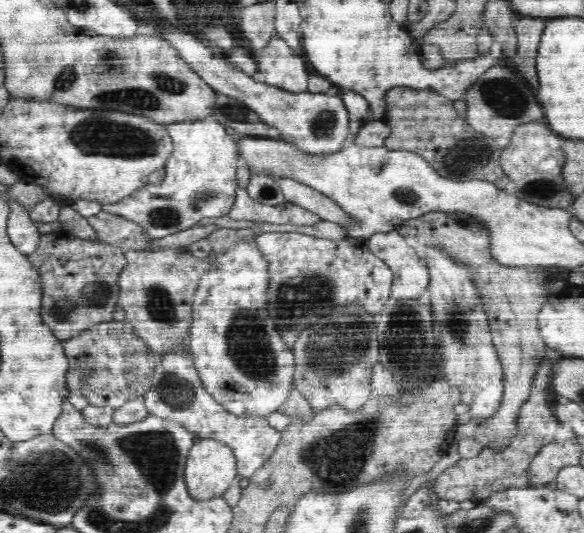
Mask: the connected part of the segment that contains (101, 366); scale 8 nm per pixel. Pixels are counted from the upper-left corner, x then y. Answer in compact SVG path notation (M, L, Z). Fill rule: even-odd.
M109 321L64 341L65 355L69 360L65 382L69 391L85 394L91 405L113 410L143 397L152 385L159 357L133 329L133 324L127 321Z

